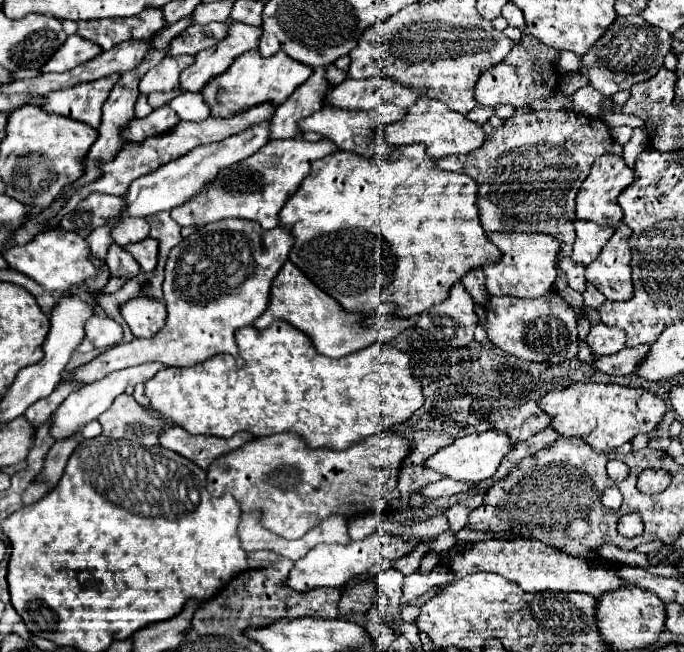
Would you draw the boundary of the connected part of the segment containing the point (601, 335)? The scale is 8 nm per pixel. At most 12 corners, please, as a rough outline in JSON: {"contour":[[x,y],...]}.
{"contour":[[605,324],[591,328],[587,344],[597,356],[625,346],[625,332]]}

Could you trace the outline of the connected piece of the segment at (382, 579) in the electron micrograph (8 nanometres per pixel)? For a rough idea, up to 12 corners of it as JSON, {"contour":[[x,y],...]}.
{"contour":[[395,568],[381,572],[379,588],[389,596],[389,614],[401,614],[401,582],[405,574]]}

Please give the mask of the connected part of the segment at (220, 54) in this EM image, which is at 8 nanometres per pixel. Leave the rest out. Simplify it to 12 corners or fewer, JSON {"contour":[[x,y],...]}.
{"contour":[[233,20],[229,36],[181,72],[181,92],[201,92],[239,54],[259,46],[259,28]]}

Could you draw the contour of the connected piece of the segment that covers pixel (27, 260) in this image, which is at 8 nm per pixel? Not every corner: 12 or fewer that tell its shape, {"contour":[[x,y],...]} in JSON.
{"contour":[[65,230],[5,250],[13,270],[49,292],[111,278],[89,260],[85,238]]}

